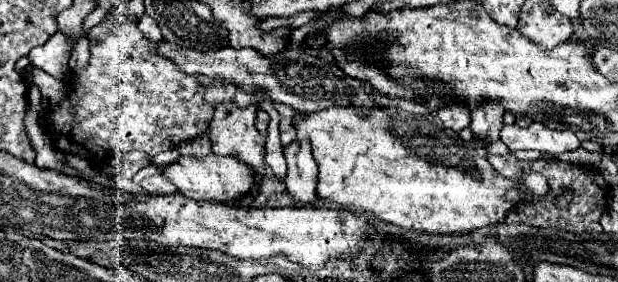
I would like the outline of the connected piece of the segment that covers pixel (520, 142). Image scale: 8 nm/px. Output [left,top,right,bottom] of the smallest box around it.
[501,122,579,156]

